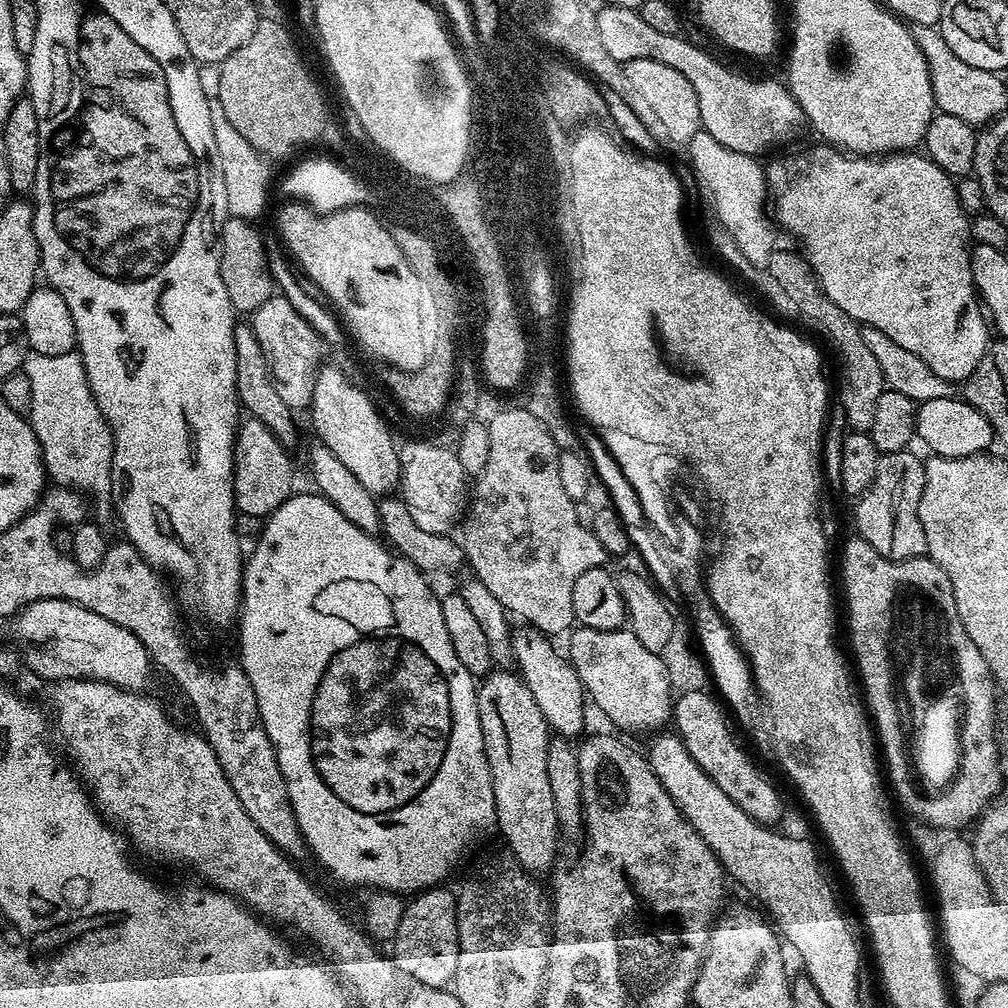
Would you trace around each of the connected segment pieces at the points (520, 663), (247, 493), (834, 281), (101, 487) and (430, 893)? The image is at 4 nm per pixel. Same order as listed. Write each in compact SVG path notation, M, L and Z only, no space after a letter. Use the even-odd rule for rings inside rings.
M531 626L516 628L511 638L512 658L518 675L534 694L534 702L538 702L538 710L542 710L549 729L565 738L578 735L584 728L586 693L571 660L552 645L555 643L549 637Z
M251 418L245 421L237 427L236 449L232 451L232 489L236 510L237 513L267 518L293 495L292 462L285 445L276 440L262 422Z
M816 142L813 148L804 148L801 152L794 153L793 156L780 156L777 160L767 161L766 175L768 187L775 193L775 223L781 229L784 227L790 235L796 236L797 242L800 243L799 251L811 266L812 273L816 275L820 289L827 294L830 302L834 302L834 306L841 308L844 315L850 317L857 325L869 324L882 330L882 334L898 342L902 350L910 350L910 354L922 358L922 362L926 362L926 366L930 366L930 370L934 370L938 378L963 382L970 378L970 374L974 374L974 366L982 362L982 354L986 354L990 343L990 335L988 336L990 324L972 281L970 216L960 205L959 198L956 196L957 181L953 177L946 175L933 160L929 160L927 155L916 150L862 156L849 154L827 142Z
M31 351L25 356L22 369L30 378L31 410L27 420L38 438L47 477L55 484L83 490L96 500L96 510L102 514L111 509L113 434L98 409L97 400L89 388L85 366L77 353L38 355Z
M448 886L425 888L417 892L404 905L398 934L391 941L391 955L410 978L418 978L422 986L447 989L458 970L458 922L456 921L456 896Z

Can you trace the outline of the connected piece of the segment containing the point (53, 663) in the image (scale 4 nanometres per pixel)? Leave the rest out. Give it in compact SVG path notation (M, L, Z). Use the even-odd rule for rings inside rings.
M46 598L33 604L25 604L17 615L11 617L10 624L12 624L12 636L14 638L12 640L15 641L20 649L20 658L23 667L25 669L29 668L34 675L41 676L42 679L48 680L47 682L59 682L62 680L100 680L106 681L108 684L118 685L118 687L128 691L145 691L150 680L150 674L154 672L151 656L148 651L145 650L144 643L142 643L132 631L126 630L125 627L118 626L117 623L110 621L108 618L104 618L102 614L94 614L94 610L86 610L86 606L82 606L81 604L75 604L62 598Z

